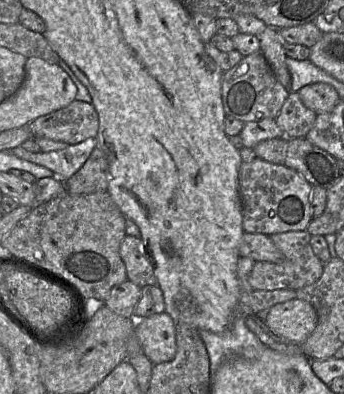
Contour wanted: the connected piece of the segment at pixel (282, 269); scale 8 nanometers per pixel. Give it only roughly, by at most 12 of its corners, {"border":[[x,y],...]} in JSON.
{"border":[[311,234],[269,236],[282,263],[257,261],[254,290],[297,290],[316,282],[324,264]]}

